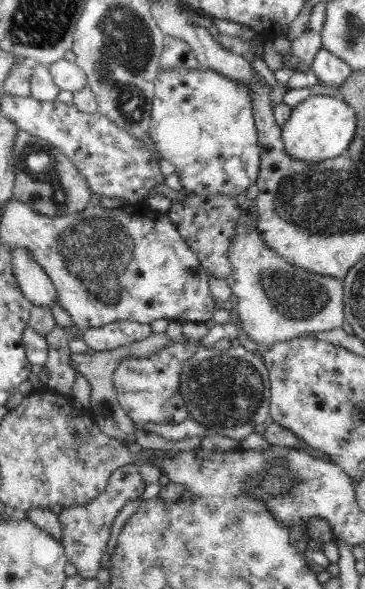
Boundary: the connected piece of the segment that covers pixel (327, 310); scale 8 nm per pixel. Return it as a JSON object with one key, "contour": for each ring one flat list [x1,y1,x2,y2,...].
{"contour":[[243,209,229,248,231,275,226,281,239,298,237,313,245,333,265,351,275,342,307,337,311,331,331,331,341,327,344,318,344,282,330,275,311,273,287,263,263,242,257,232,257,211,251,219]]}

